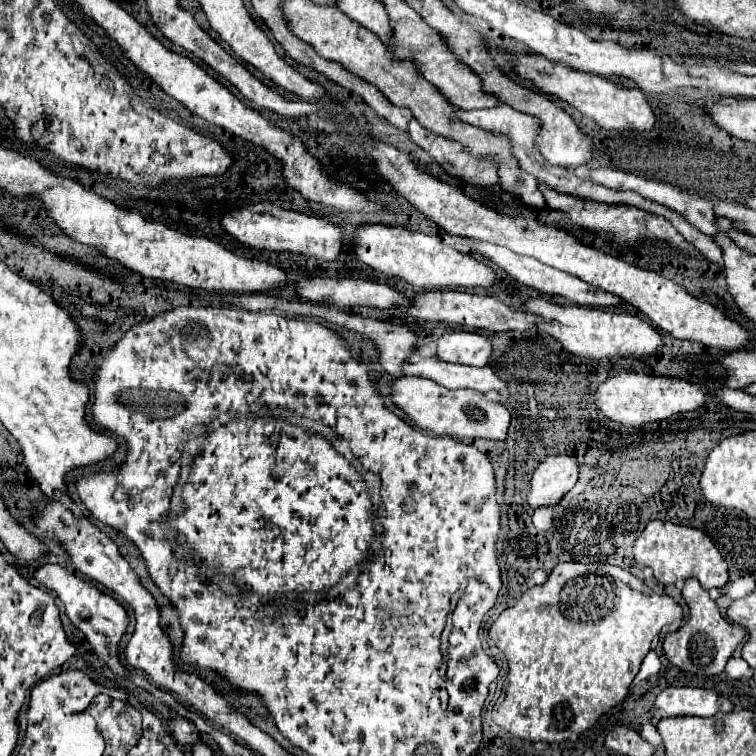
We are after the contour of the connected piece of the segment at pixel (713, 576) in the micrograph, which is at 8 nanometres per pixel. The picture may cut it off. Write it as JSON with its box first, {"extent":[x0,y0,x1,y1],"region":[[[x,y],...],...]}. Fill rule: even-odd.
{"extent":[634,520,729,589],"region":[[[650,520],[634,542],[634,560],[650,566],[660,584],[678,584],[686,578],[696,578],[704,589],[722,588],[729,580],[728,565],[716,544],[696,528],[678,526],[672,522]]]}

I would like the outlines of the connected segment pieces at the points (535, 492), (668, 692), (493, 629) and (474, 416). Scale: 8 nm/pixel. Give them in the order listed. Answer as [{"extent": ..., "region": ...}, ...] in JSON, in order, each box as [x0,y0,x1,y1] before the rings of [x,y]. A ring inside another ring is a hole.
[{"extent":[528,454,578,508],"region":[[[560,454],[546,458],[534,472],[530,480],[528,504],[530,508],[556,506],[564,494],[568,494],[576,484],[578,464],[572,456]]]},{"extent":[656,688,732,716],"region":[[[666,688],[656,698],[656,708],[666,716],[714,716],[718,712],[732,712],[732,702],[706,688]]]},{"extent":[490,564,682,742],"region":[[[558,564],[542,586],[522,594],[516,606],[506,608],[490,626],[490,638],[508,660],[506,698],[493,720],[516,738],[528,742],[562,742],[570,734],[582,734],[594,722],[622,702],[640,670],[652,640],[664,626],[682,620],[682,608],[666,594],[654,592],[630,572],[608,564]]]},{"extent":[390,378,510,440],"region":[[[394,378],[390,386],[390,396],[394,406],[404,410],[410,420],[432,434],[452,436],[452,438],[488,438],[506,440],[510,426],[510,412],[498,404],[490,402],[484,394],[476,390],[446,390],[444,386],[426,378]]]}]

